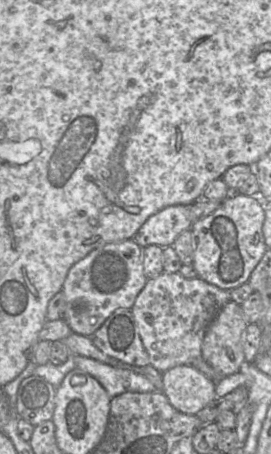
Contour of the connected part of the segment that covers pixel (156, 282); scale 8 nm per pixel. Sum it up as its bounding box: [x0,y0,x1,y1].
[131,271,230,373]

